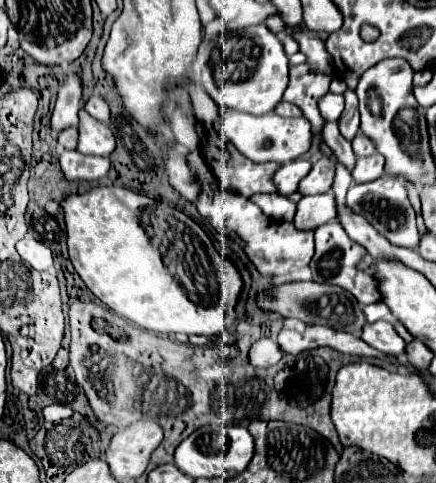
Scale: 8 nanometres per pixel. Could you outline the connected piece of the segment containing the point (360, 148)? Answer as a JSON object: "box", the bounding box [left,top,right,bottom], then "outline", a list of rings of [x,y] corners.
{"box":[351,132,375,158],"outline":[[[361,132],[357,134],[357,138],[355,138],[351,144],[353,144],[353,152],[355,152],[357,158],[361,158],[361,156],[371,156],[371,154],[375,152],[373,142],[371,142],[367,136],[363,136]]]}

